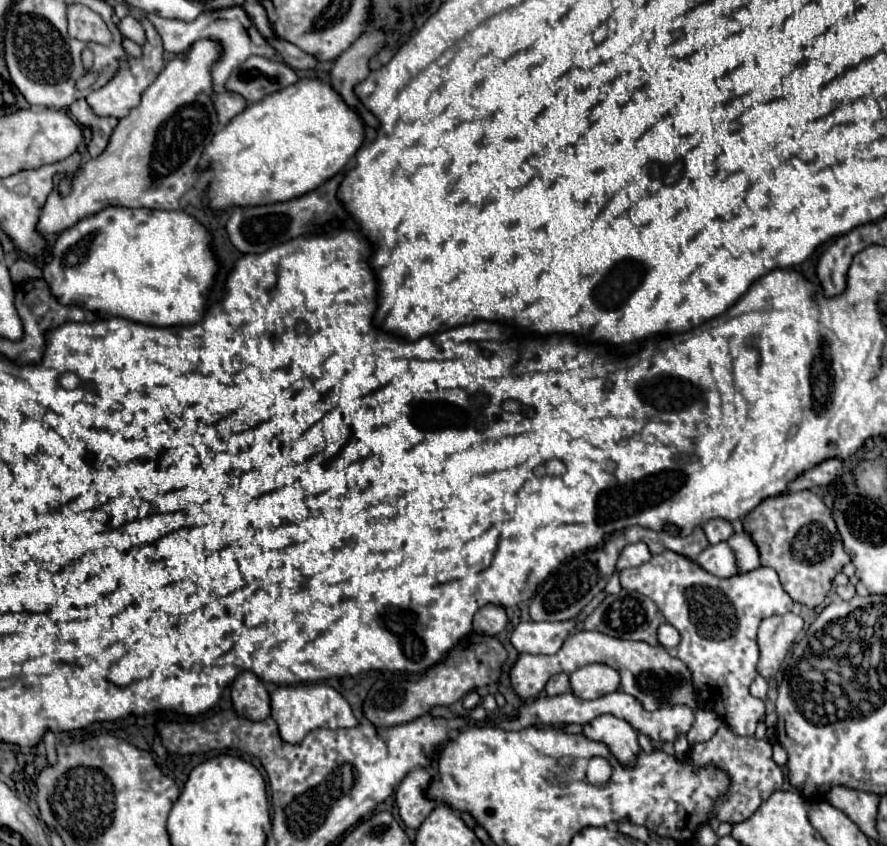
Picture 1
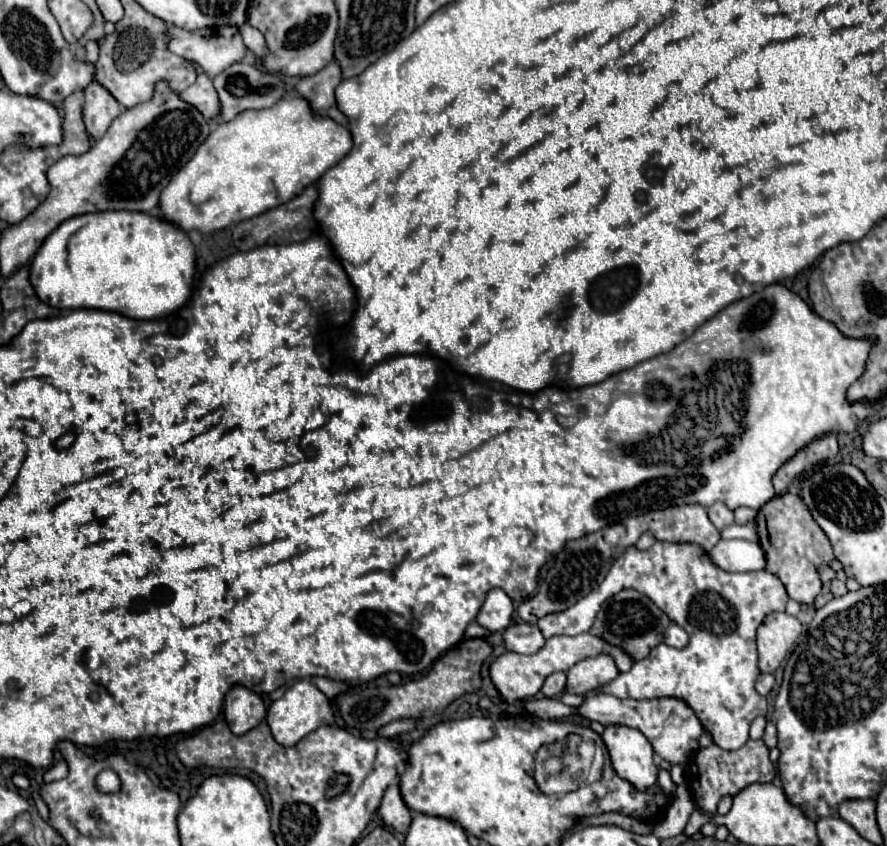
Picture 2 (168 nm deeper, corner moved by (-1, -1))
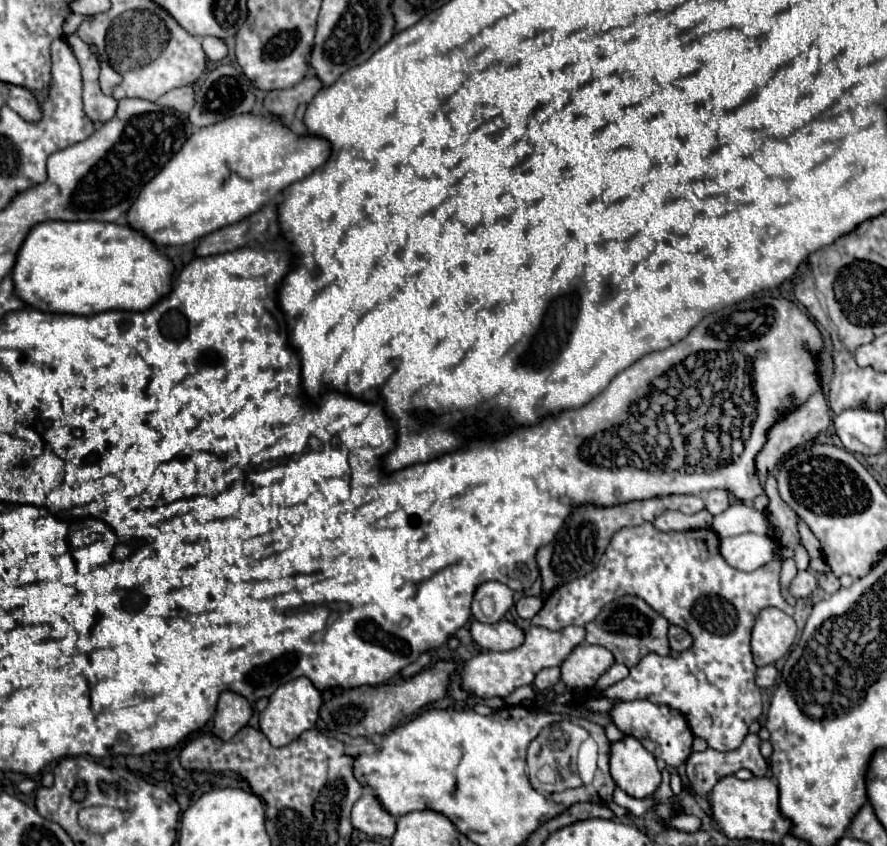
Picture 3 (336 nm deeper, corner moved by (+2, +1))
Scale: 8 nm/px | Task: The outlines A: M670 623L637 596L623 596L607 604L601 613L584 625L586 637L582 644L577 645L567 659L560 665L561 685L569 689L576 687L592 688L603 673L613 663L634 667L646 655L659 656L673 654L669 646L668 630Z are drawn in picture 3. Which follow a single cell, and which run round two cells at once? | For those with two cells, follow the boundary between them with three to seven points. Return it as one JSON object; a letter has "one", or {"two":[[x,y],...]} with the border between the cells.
{"A":{"two":[[584,642],[604,646],[613,655],[616,662]]}}

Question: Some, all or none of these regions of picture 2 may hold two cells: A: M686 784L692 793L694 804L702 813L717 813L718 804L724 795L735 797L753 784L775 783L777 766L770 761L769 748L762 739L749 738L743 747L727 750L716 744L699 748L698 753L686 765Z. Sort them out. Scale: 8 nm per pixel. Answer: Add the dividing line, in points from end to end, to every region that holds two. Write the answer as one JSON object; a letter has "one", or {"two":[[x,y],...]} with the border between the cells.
{"A":"one"}

